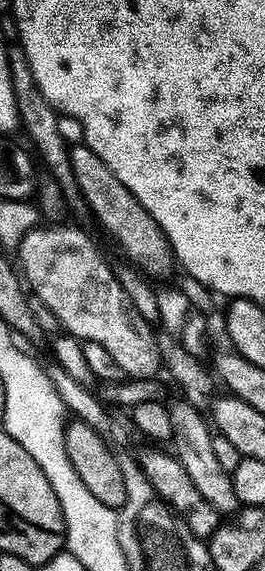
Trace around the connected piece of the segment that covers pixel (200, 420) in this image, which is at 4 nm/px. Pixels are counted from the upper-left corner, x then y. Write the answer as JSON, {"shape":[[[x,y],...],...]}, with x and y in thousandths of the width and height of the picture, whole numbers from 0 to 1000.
{"shape":[[[664,699],[664,708],[642,709],[638,734],[653,739],[653,760],[638,772],[653,795],[698,816],[728,851],[743,860],[834,900],[883,900],[902,895],[909,884],[894,872],[894,858],[879,858],[868,825],[834,820],[819,800],[804,795],[804,750],[785,730],[755,716],[736,715],[706,701]]]}

